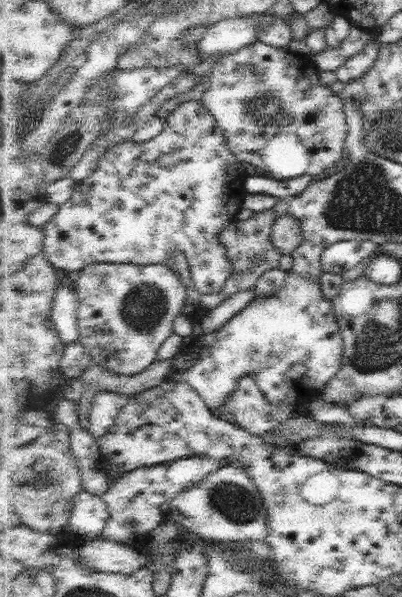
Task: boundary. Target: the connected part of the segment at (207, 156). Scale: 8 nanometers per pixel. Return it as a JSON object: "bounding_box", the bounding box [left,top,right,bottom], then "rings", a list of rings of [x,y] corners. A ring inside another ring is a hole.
{"bounding_box":[44,101,249,294],"rings":[[[199,101],[183,103],[171,116],[168,116],[163,132],[155,139],[145,143],[123,142],[104,152],[97,170],[88,178],[83,179],[76,186],[73,198],[60,207],[59,212],[44,225],[47,236],[45,239],[45,254],[48,259],[58,268],[68,271],[82,271],[89,265],[100,262],[119,264],[164,264],[173,256],[176,251],[186,252],[191,265],[194,284],[202,294],[221,293],[228,285],[229,279],[234,275],[235,265],[229,256],[229,247],[221,241],[225,228],[233,223],[240,209],[244,207],[245,199],[249,192],[246,188],[246,181],[249,177],[248,171],[243,167],[243,162],[229,147],[228,137],[223,127],[218,123],[217,117]]]}

